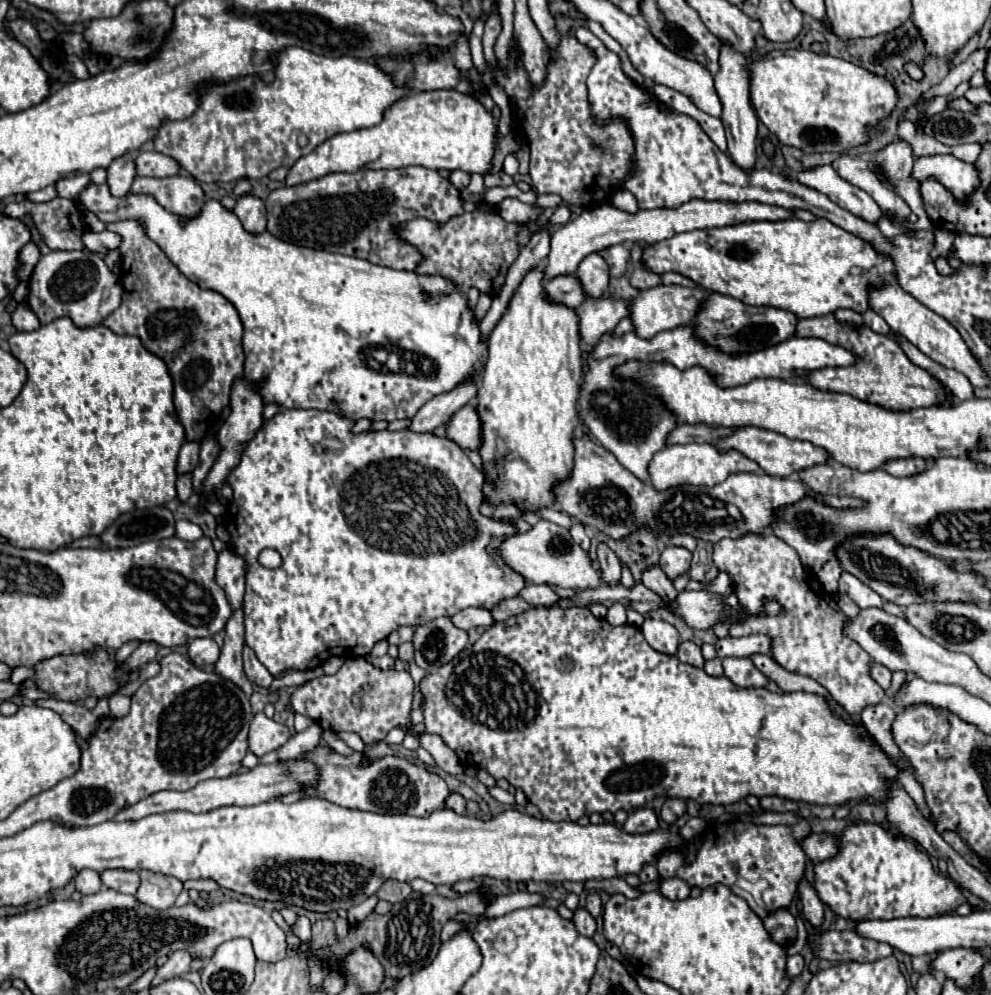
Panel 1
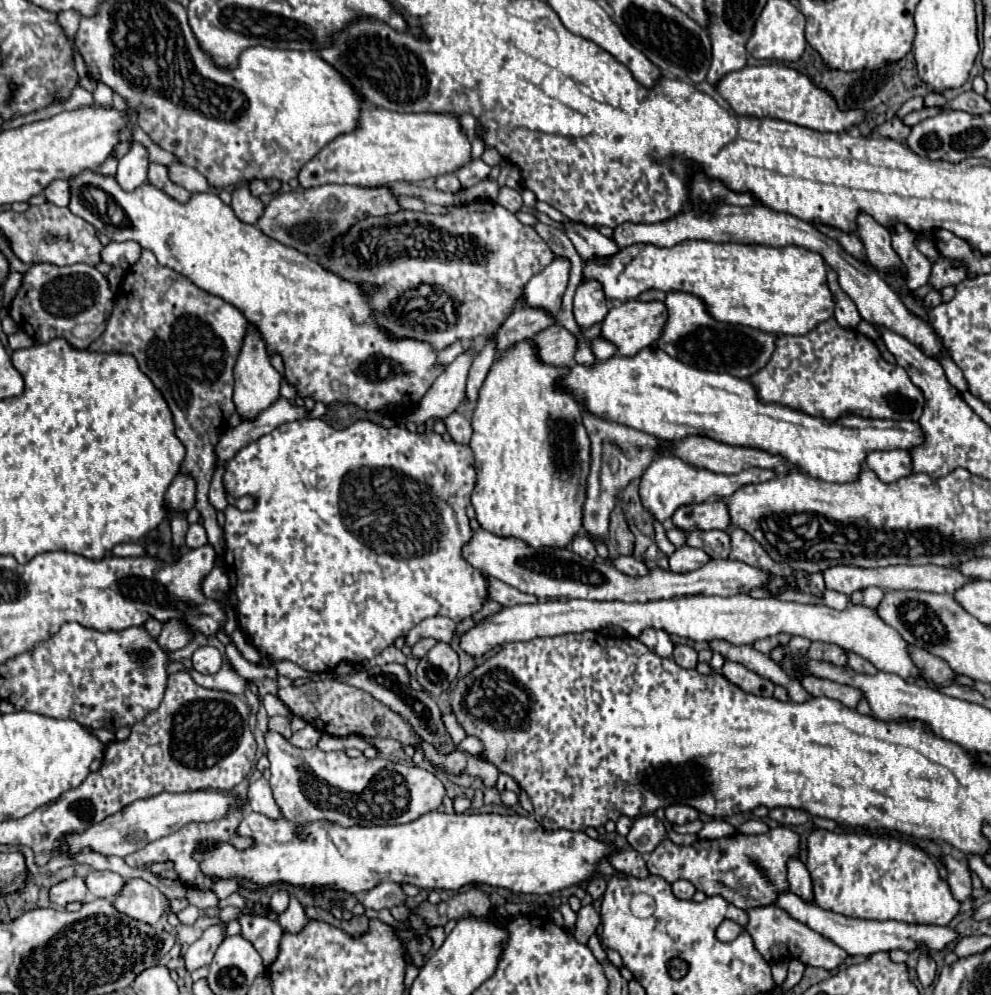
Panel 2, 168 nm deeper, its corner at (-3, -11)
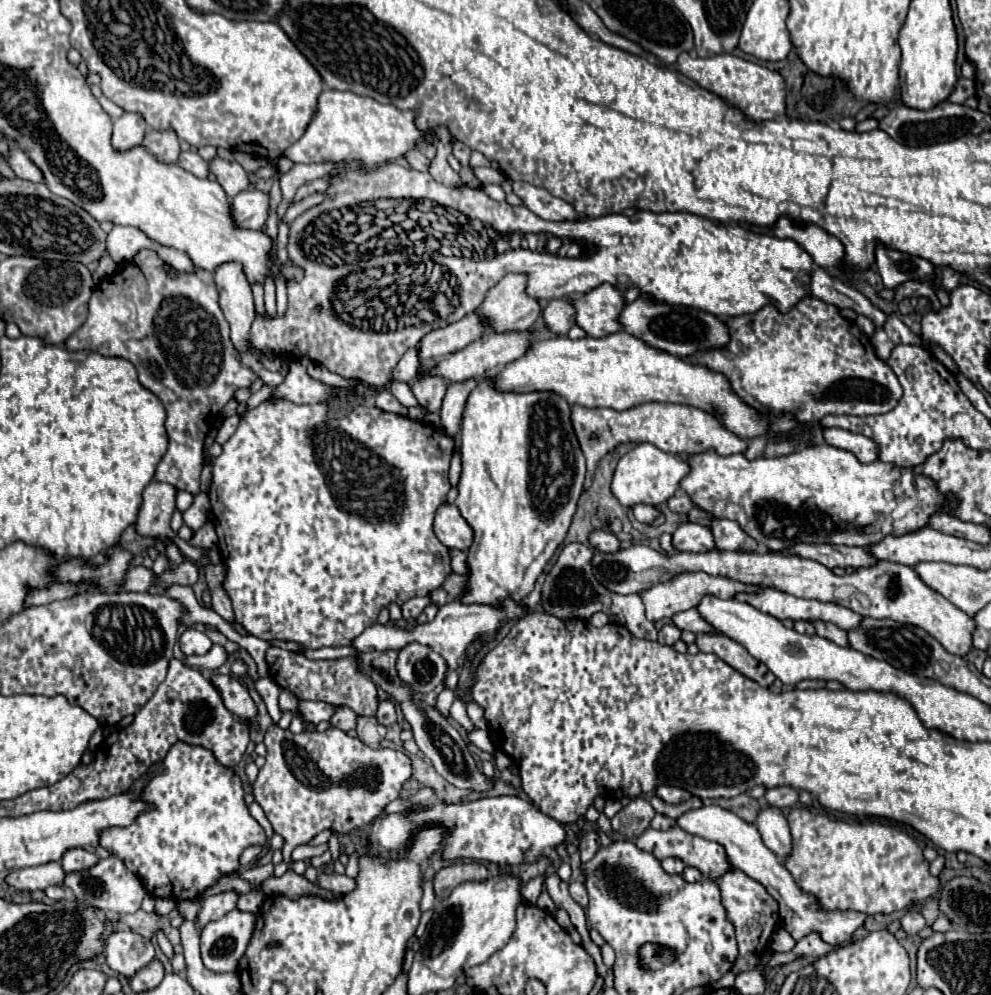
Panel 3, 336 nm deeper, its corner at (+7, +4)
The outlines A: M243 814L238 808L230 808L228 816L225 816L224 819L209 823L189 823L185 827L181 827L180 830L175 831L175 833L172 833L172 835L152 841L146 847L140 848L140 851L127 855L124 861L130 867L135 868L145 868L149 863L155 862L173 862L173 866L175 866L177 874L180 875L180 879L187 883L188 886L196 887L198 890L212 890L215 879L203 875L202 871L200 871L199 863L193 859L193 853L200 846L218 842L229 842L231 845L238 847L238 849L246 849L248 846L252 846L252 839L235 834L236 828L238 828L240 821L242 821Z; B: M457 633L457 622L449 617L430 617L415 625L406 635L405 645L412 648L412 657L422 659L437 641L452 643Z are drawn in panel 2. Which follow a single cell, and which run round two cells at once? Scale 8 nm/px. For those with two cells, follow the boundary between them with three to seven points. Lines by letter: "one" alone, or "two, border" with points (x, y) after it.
A: one
B: two, border (436, 641), (433, 638), (426, 637), (410, 647)

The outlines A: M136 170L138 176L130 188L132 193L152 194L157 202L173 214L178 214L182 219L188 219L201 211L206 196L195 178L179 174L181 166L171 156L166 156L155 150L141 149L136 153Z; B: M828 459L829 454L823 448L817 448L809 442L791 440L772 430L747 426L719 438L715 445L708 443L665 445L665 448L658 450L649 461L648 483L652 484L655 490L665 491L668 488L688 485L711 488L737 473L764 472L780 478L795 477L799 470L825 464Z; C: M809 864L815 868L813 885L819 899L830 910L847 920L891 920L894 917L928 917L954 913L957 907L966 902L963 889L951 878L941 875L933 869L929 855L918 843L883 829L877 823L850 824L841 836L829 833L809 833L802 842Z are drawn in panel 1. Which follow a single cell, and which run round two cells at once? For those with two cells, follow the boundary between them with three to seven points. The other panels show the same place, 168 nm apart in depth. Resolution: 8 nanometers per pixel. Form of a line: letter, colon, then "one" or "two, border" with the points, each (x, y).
A: two, border (178, 174), (165, 177), (138, 176)
B: two, border (713, 445), (722, 452), (735, 449), (752, 459), (763, 471)
C: two, border (836, 836), (837, 851), (832, 856), (816, 861), (812, 865)

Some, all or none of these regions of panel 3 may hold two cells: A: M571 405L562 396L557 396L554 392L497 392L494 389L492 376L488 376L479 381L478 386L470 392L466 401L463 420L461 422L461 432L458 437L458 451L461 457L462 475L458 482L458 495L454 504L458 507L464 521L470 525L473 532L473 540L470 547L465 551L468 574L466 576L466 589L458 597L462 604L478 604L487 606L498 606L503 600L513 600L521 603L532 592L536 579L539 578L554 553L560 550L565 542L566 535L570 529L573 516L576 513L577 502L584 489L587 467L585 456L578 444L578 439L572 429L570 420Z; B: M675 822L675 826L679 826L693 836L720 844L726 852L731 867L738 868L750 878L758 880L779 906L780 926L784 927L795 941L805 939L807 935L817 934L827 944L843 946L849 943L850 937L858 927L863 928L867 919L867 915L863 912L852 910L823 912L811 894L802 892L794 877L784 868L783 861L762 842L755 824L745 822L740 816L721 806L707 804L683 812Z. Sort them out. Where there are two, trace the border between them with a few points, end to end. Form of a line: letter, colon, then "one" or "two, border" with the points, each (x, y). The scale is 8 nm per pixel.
A: one
B: one

